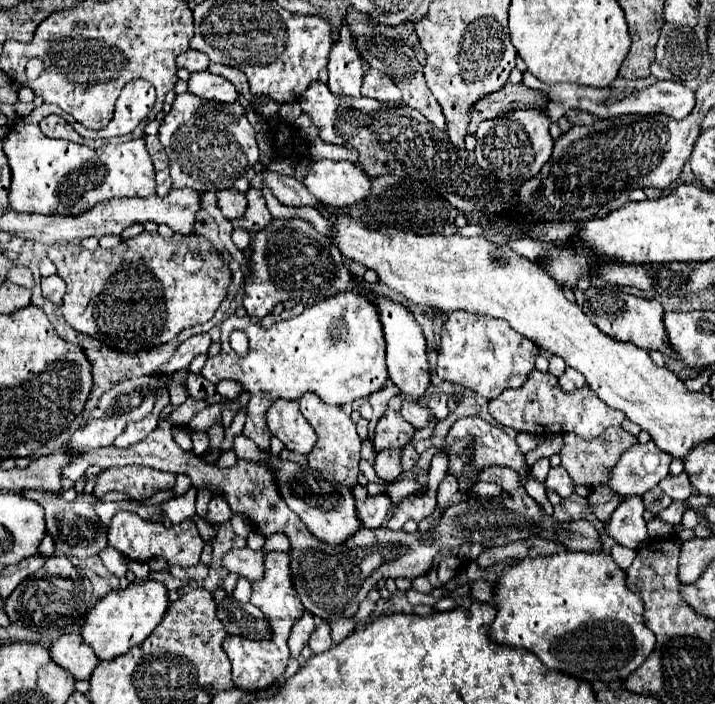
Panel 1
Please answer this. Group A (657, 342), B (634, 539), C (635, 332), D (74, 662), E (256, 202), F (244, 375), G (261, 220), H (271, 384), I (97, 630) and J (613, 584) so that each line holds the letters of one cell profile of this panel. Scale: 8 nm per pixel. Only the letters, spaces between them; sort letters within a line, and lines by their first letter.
A C
B
D
E G
F H
I
J

